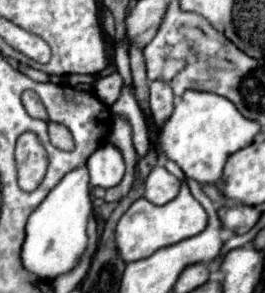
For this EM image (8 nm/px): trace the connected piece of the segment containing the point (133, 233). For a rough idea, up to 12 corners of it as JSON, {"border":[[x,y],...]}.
{"border":[[172,160],[160,164],[182,180],[164,206],[138,198],[116,226],[126,262],[196,236],[208,224],[202,204]]}

